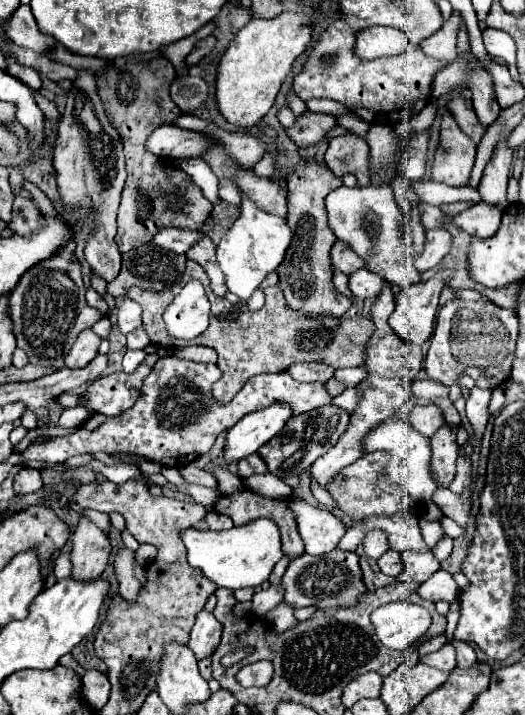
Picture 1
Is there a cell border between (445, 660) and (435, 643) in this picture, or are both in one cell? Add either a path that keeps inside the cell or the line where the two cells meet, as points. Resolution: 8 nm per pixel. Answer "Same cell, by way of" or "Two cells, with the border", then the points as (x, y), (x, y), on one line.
Two cells, with the border (420, 656), (426, 656), (427, 654), (431, 654), (431, 652), (436, 652), (437, 650), (440, 650), (445, 644), (448, 643)

